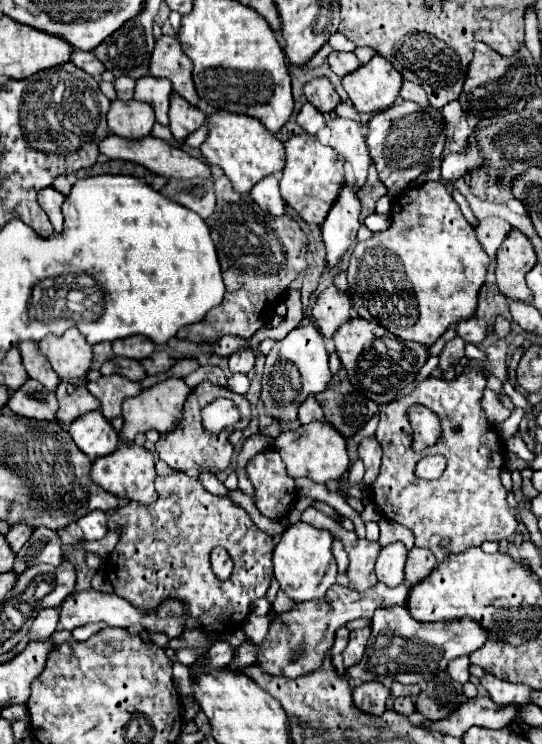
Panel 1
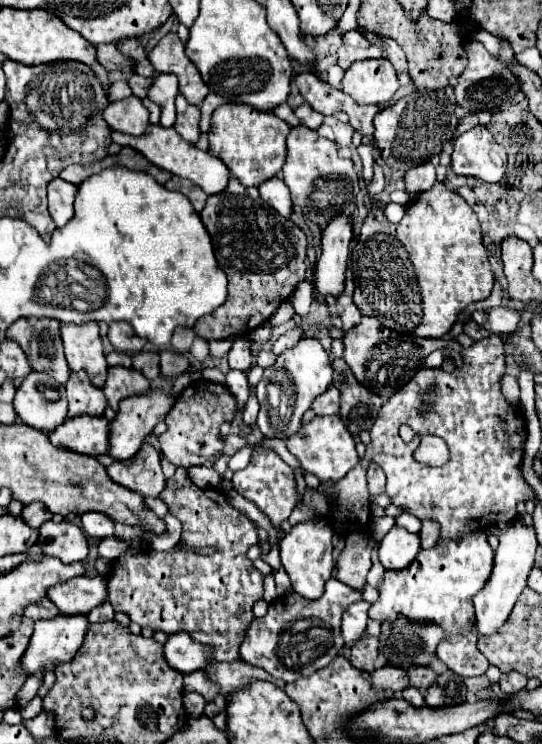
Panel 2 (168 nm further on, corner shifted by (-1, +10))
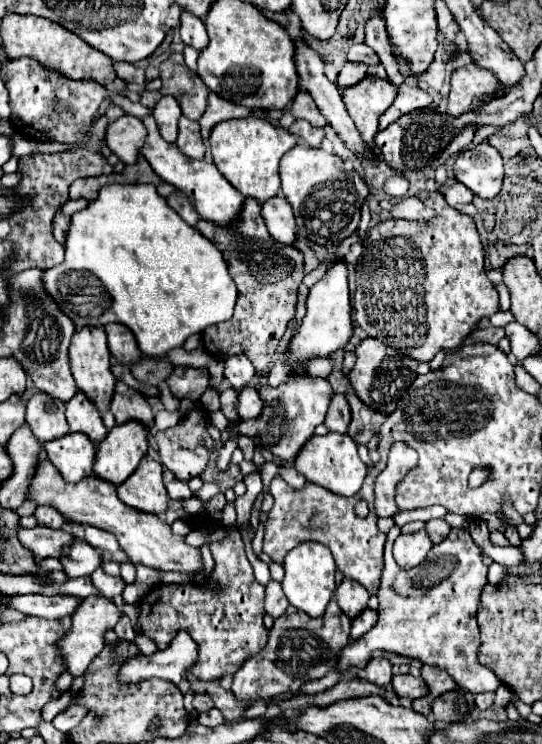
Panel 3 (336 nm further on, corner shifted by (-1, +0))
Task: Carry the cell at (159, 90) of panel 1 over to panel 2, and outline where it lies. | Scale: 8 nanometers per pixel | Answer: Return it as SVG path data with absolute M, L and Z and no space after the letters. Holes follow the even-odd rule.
M154 72L152 78L154 78L154 82L150 84L148 98L162 108L160 124L166 128L174 126L174 118L176 118L174 98L178 94L178 80L174 74L158 74L158 72Z

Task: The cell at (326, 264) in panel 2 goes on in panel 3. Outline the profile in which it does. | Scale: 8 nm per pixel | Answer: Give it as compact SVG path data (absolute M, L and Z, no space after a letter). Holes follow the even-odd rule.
M340 260L328 268L324 278L310 288L306 302L306 316L300 320L298 332L290 338L288 344L288 376L306 374L306 364L314 358L328 358L332 352L342 350L354 334L354 324L350 320L350 296L346 280L346 264Z

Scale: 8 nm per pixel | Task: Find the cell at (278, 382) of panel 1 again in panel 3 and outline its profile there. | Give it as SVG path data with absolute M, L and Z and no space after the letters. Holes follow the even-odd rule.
M292 376L290 380L286 380L284 384L280 384L278 388L268 388L264 386L260 390L262 400L266 402L260 418L256 420L242 420L238 422L238 432L240 436L256 436L256 432L260 432L264 448L272 452L274 456L274 464L278 468L282 468L284 464L294 464L300 448L304 448L304 444L314 436L314 428L318 424L324 422L324 416L328 412L328 404L330 404L330 396L332 396L332 388L324 378L314 378L314 376Z

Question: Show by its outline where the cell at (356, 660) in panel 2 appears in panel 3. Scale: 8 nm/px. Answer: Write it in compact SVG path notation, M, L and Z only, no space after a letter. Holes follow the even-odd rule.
M374 658L366 666L366 680L378 686L388 686L392 682L392 664L388 658Z

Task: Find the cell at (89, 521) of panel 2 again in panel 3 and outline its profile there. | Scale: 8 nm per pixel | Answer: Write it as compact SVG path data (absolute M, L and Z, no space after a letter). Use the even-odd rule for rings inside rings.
M86 526L86 542L98 550L106 550L106 552L116 552L120 546L118 546L118 540L110 534L110 532L104 532L104 530L98 530L94 526Z

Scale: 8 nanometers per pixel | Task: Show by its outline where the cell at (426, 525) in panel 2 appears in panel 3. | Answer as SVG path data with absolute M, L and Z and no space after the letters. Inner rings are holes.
M438 518L438 520L430 520L430 522L426 522L426 532L428 532L430 540L432 540L434 544L438 544L438 542L442 542L442 540L448 536L450 526L446 524L446 520Z

